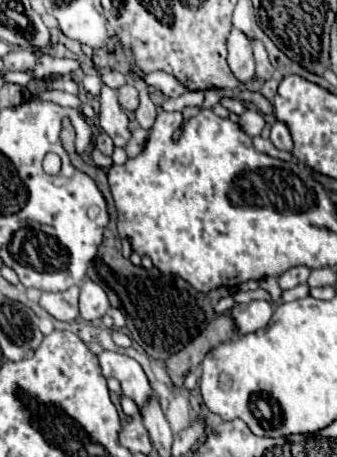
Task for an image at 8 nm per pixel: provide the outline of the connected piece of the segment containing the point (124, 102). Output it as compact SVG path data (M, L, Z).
M127 83L127 85L119 87L117 91L119 91L119 103L121 103L121 107L125 107L129 111L135 111L137 105L139 105L139 93L137 93L137 89L131 83Z

